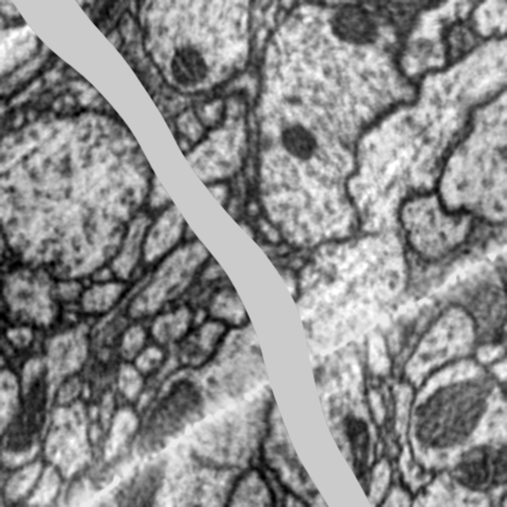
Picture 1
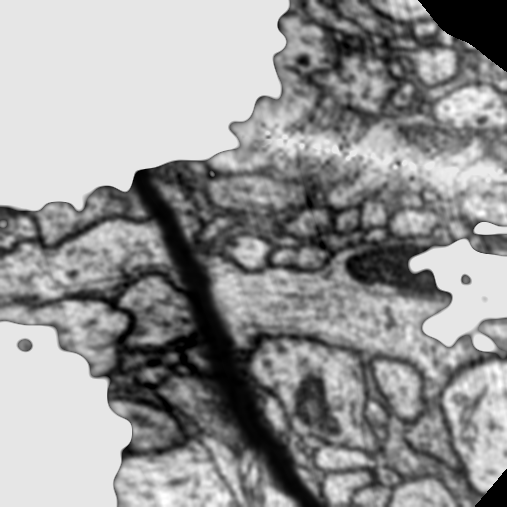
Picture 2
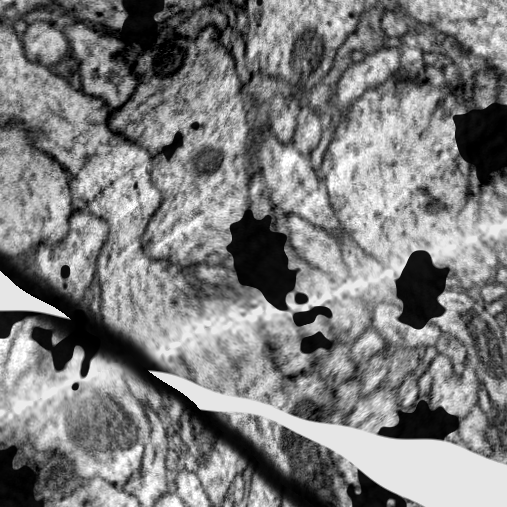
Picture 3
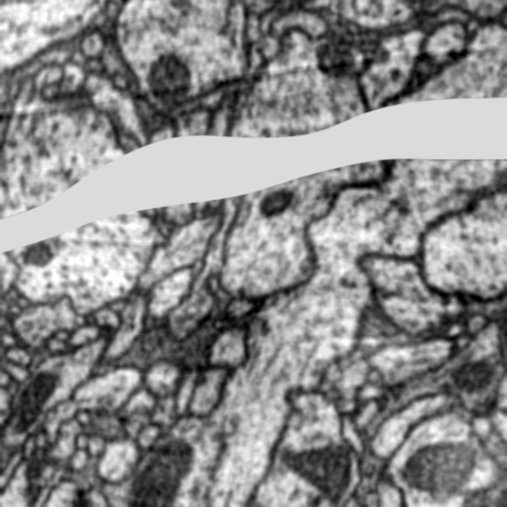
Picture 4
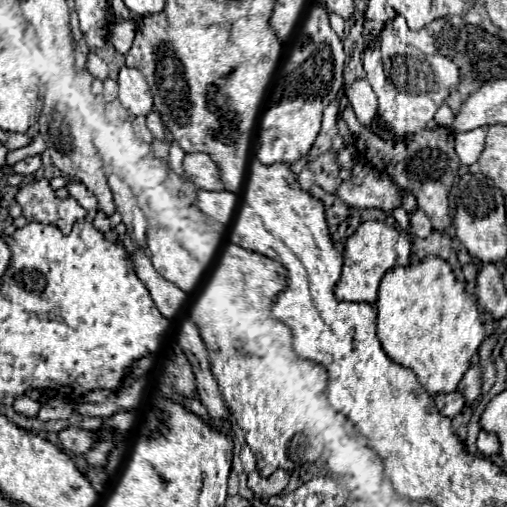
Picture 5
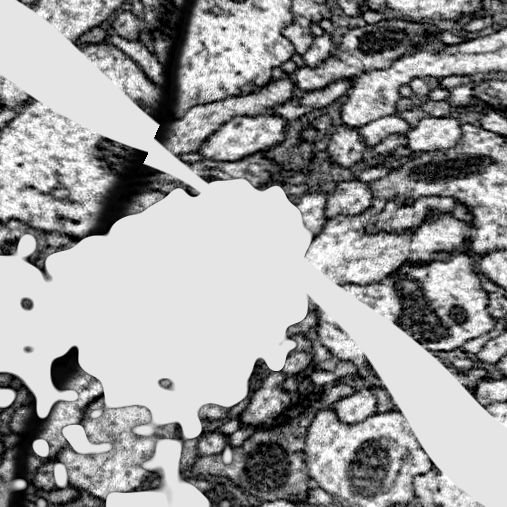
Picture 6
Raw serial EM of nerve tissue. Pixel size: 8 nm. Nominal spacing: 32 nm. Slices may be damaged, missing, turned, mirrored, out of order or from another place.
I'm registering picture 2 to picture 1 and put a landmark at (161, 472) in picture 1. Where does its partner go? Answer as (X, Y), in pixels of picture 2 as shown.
(416, 293)

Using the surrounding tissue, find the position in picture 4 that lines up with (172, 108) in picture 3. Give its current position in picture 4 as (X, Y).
(320, 109)

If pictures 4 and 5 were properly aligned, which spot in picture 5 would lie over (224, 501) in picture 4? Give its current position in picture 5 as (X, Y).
(250, 77)

